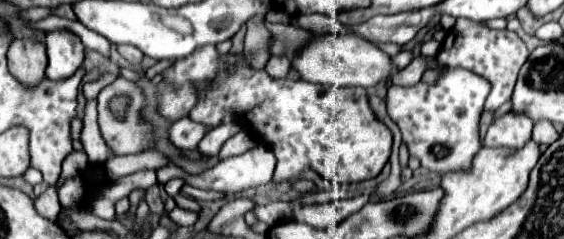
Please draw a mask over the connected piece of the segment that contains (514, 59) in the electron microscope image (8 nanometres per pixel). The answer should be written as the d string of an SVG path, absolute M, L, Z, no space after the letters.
M457 19L455 27L447 33L447 37L441 43L441 49L437 53L437 67L427 69L423 73L425 83L435 83L439 79L439 71L443 69L453 69L453 67L467 67L469 71L483 75L485 79L491 81L493 89L489 93L489 101L485 103L485 111L497 111L503 103L507 103L511 99L515 81L517 81L517 73L521 69L521 65L525 63L529 51L525 47L525 43L509 29L489 29L483 23L475 23L469 19Z

